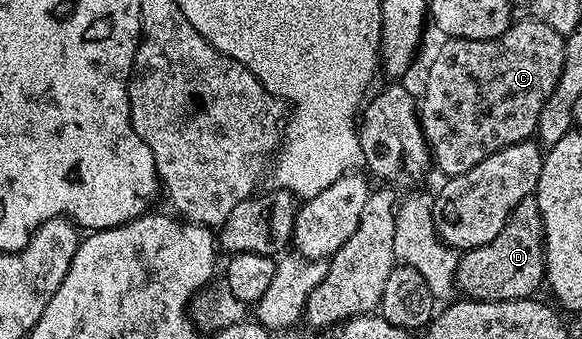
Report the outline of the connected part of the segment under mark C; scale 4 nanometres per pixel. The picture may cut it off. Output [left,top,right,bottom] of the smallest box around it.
[418,19,566,178]

